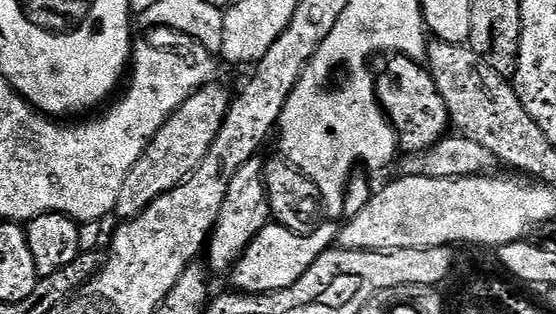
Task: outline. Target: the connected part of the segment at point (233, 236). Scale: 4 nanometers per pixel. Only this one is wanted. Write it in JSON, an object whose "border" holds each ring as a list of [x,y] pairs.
{"border":[[[255,157],[244,163],[230,181],[226,199],[223,200],[222,211],[219,212],[206,245],[207,268],[214,273],[215,271],[229,272],[257,233],[269,224],[271,217],[268,194],[264,187],[263,160]]]}

